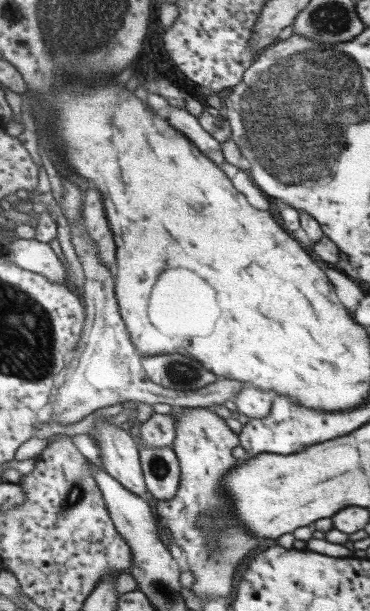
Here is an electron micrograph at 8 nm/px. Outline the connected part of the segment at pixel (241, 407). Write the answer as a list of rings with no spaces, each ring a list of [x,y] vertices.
[[[247,385],[244,390],[238,393],[234,398],[236,408],[240,414],[248,417],[263,419],[271,415],[273,401],[276,394],[271,391],[257,389],[253,385]]]

